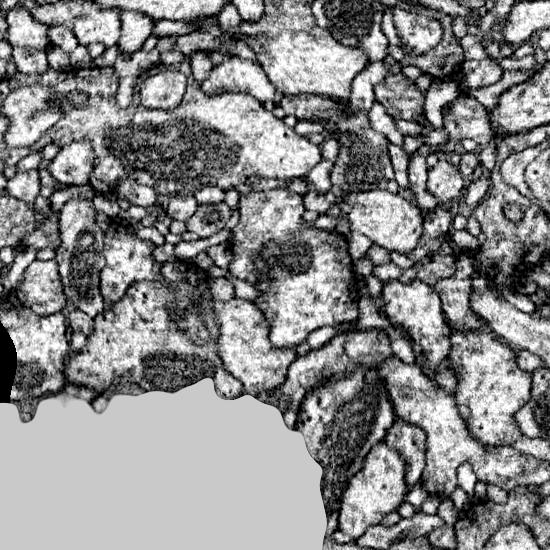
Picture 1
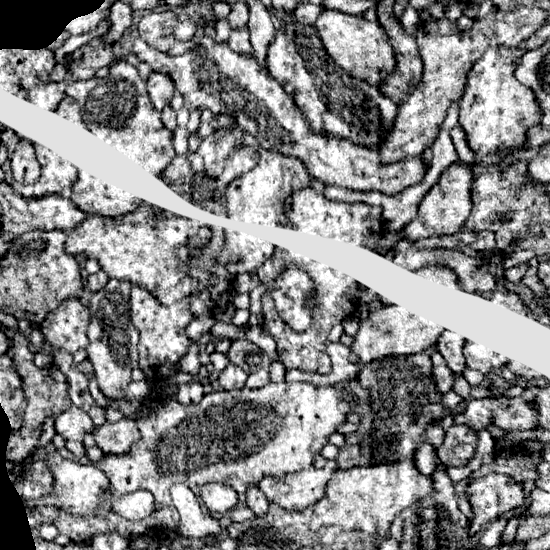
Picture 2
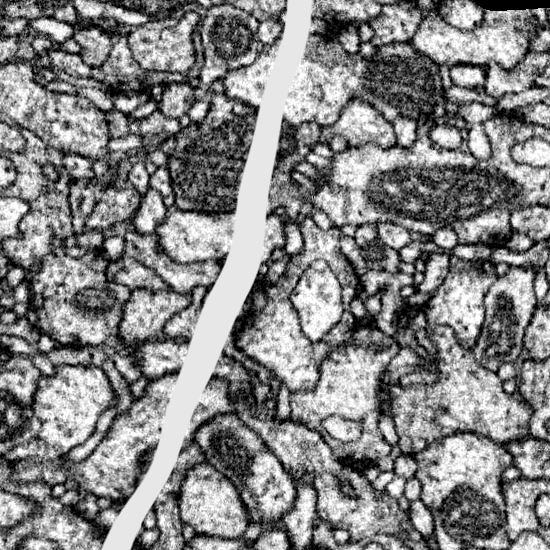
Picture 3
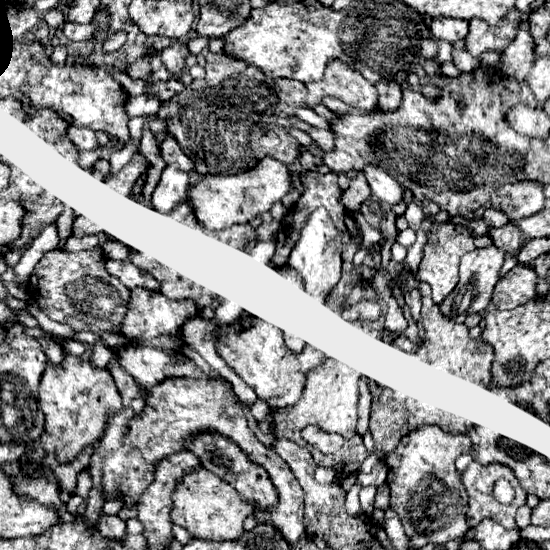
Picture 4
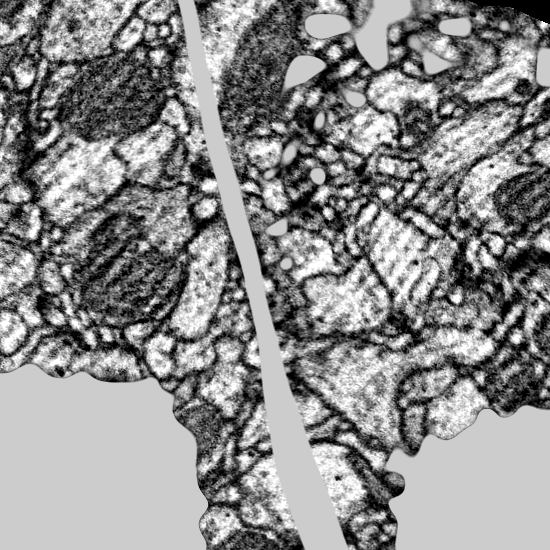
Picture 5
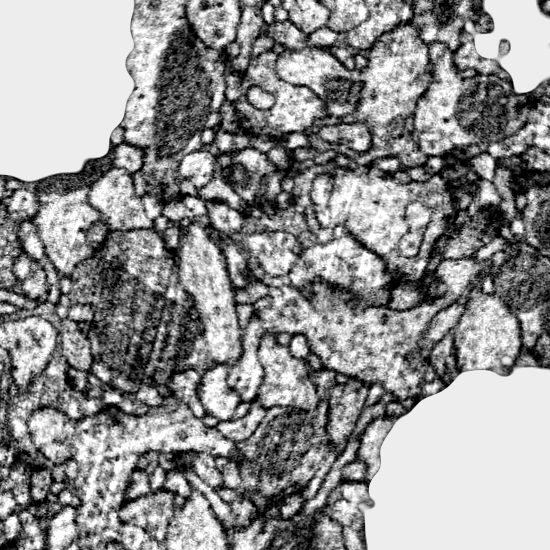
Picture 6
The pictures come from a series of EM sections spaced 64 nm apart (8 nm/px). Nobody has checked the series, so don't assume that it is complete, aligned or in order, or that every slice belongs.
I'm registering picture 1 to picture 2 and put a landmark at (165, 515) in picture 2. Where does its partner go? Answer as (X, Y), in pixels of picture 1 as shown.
(99, 84)

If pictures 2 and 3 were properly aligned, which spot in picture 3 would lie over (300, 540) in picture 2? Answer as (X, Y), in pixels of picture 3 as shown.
(370, 74)

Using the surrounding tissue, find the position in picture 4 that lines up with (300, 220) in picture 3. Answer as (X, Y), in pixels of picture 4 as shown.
(295, 168)

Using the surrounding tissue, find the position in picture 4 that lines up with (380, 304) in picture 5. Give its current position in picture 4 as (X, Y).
(284, 397)

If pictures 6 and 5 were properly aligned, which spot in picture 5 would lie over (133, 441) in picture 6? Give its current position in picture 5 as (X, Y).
(81, 364)

